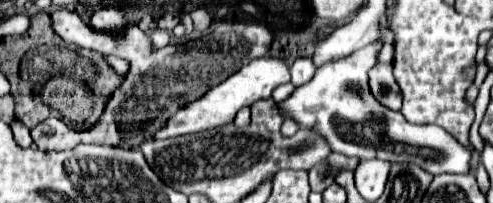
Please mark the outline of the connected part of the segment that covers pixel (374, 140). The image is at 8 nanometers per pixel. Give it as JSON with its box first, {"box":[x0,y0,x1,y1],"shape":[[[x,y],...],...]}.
{"box":[279,42,471,174],"shape":[[[373,42],[345,58],[319,66],[313,80],[299,86],[293,96],[289,96],[289,100],[279,104],[279,108],[285,110],[285,118],[293,118],[301,126],[317,128],[321,136],[329,138],[329,144],[335,152],[347,156],[357,156],[361,160],[379,158],[391,164],[417,164],[431,174],[467,174],[471,170],[471,148],[457,142],[439,126],[409,124],[401,112],[393,112],[377,104],[377,100],[371,96],[367,72],[377,64],[381,46],[381,42]]]}

